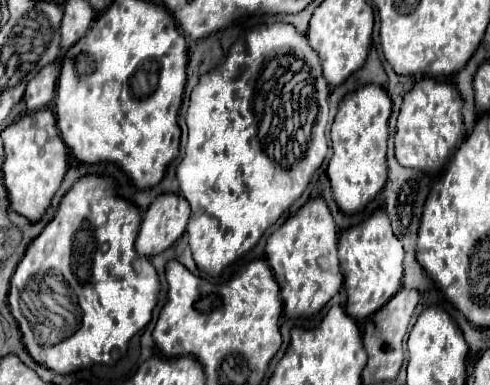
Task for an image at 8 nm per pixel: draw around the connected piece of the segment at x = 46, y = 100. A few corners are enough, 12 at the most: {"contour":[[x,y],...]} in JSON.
{"contour":[[59,65],[35,75],[25,91],[27,111],[47,107],[55,97]]}

